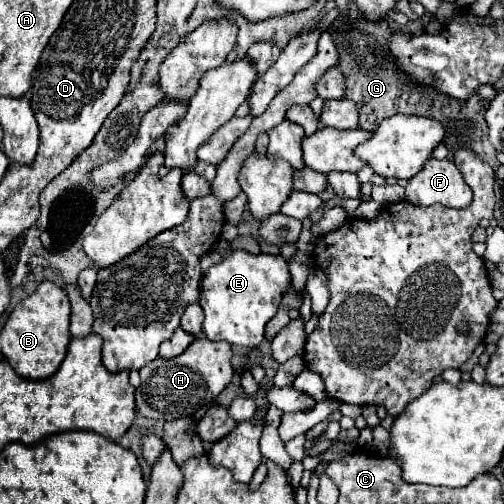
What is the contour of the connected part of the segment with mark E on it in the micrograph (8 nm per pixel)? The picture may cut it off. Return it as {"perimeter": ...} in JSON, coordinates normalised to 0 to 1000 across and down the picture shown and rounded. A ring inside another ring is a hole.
{"perimeter":[[[466,494],[442,518],[419,530],[399,562],[399,609],[407,617],[403,665],[419,677],[450,677],[478,688],[510,688],[522,677],[526,641],[550,621],[550,609],[577,569],[577,542],[558,506],[494,506]]]}

